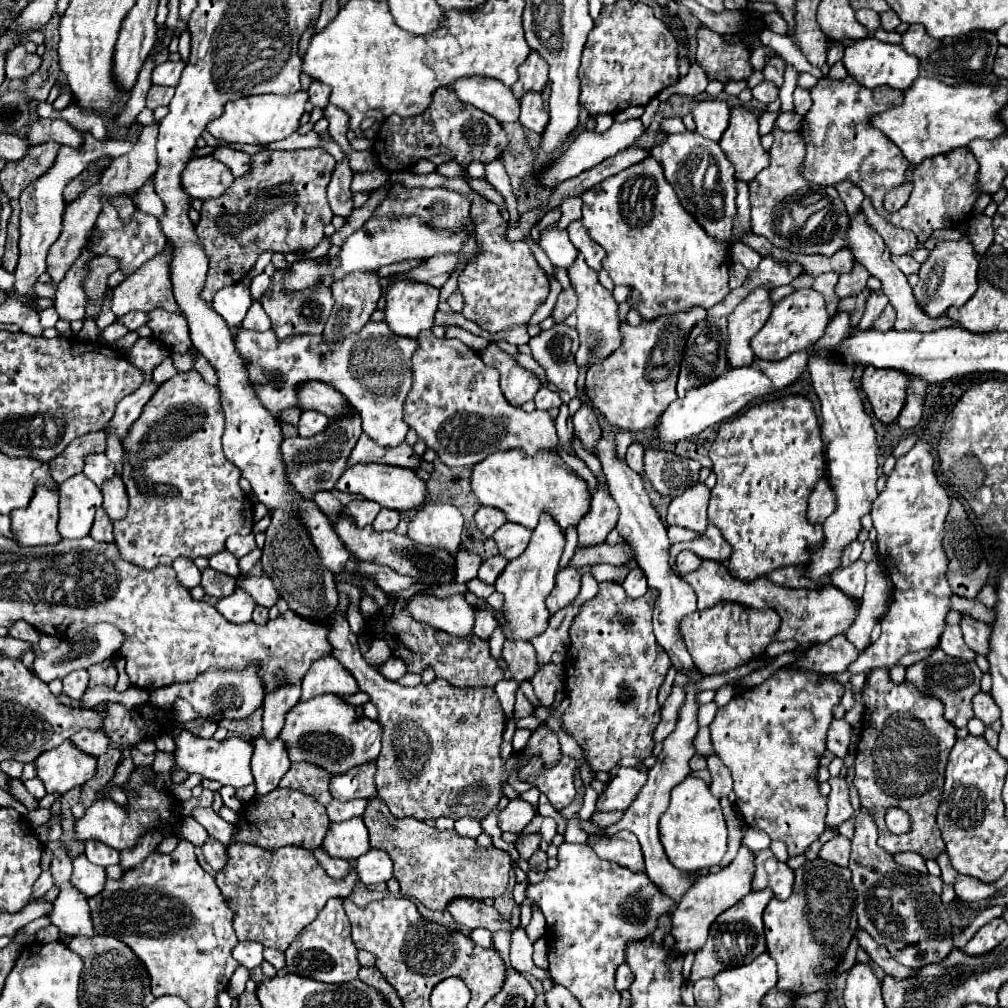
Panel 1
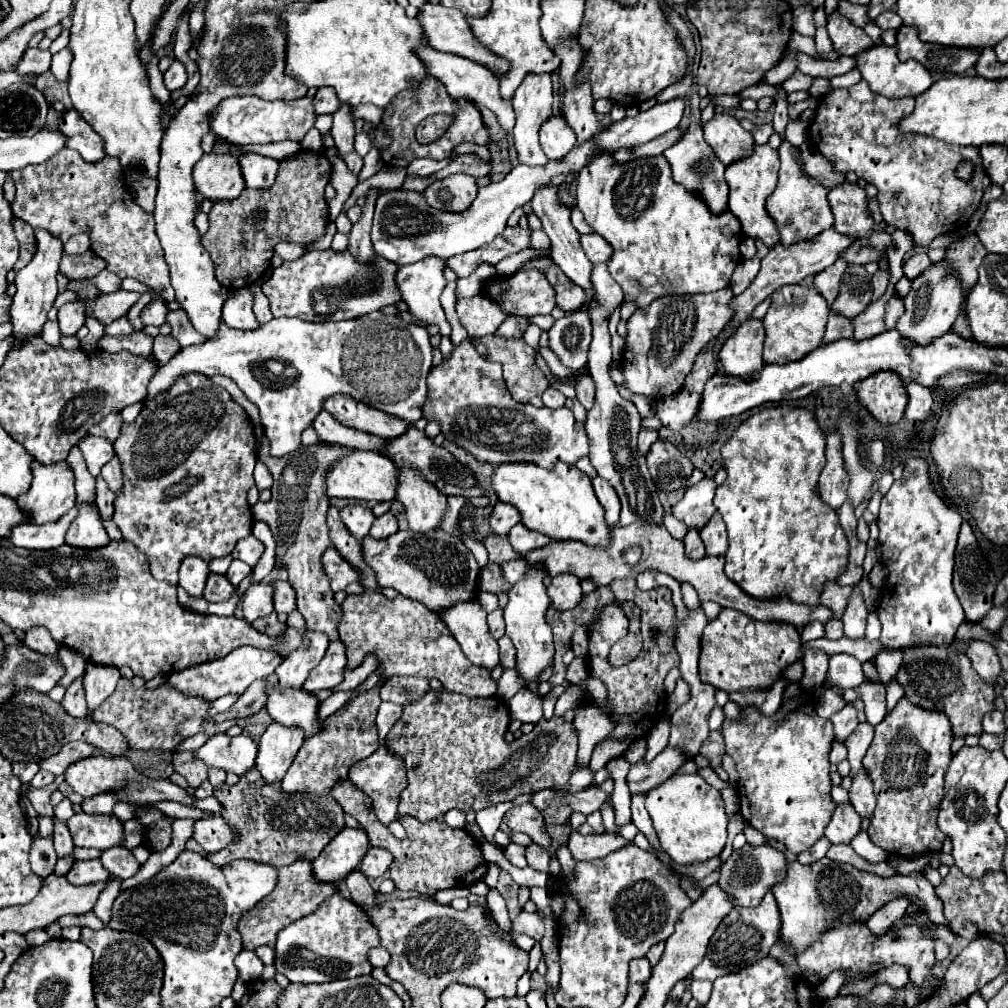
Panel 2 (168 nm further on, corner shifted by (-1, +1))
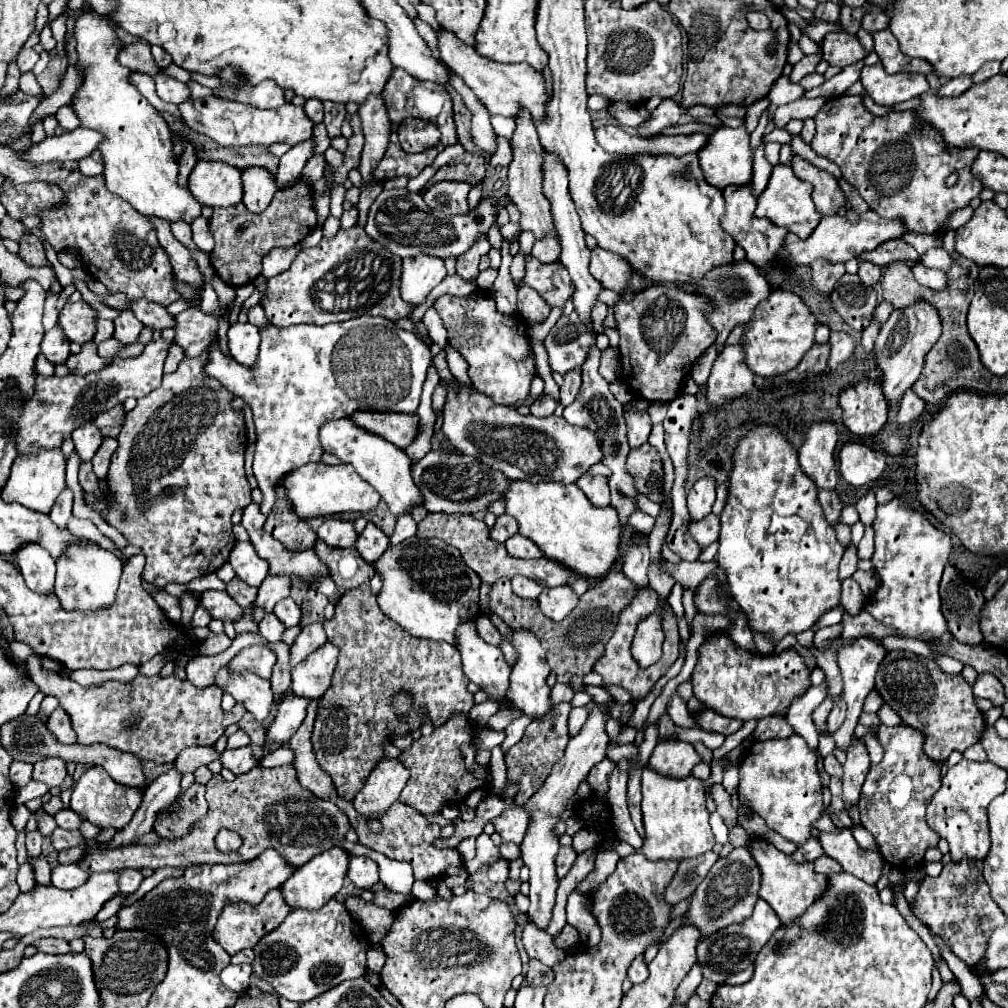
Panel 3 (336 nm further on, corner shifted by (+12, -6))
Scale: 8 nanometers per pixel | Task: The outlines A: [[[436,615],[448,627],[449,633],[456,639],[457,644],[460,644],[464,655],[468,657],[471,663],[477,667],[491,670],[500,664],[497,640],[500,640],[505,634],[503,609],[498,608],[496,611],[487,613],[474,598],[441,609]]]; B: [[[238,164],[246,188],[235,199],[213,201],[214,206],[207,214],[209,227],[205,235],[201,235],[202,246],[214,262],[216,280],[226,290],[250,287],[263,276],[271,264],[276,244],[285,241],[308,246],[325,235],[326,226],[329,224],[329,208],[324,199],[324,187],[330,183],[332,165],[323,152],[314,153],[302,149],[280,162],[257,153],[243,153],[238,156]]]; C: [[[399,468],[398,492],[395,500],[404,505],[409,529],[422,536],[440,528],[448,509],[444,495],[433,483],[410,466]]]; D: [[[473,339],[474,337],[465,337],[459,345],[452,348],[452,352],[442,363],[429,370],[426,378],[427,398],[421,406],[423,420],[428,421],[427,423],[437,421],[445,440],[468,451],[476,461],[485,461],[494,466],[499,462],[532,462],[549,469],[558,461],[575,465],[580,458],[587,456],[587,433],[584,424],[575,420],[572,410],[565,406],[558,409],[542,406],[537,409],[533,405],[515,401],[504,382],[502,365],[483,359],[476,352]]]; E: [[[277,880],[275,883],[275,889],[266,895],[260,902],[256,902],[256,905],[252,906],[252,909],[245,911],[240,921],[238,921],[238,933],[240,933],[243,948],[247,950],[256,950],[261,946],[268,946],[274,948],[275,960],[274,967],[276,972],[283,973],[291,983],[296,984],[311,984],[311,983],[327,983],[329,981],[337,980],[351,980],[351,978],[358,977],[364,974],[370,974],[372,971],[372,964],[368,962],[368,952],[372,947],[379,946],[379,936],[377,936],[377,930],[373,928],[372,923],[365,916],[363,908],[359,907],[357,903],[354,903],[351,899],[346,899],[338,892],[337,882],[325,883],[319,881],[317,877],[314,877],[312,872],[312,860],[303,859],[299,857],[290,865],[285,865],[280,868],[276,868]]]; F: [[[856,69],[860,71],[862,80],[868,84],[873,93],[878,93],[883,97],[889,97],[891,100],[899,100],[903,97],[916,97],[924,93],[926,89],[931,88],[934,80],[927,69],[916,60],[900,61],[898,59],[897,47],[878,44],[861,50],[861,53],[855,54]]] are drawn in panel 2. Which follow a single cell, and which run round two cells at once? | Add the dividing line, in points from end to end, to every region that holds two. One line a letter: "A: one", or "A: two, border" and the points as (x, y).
A: two, border (487, 613), (487, 627), (489, 633), (496, 640)
B: two, border (279, 162), (271, 184), (262, 188), (246, 187)
C: one
D: one
E: two, border (337, 892), (328, 896), (310, 914), (288, 924), (276, 936), (274, 948)
F: one

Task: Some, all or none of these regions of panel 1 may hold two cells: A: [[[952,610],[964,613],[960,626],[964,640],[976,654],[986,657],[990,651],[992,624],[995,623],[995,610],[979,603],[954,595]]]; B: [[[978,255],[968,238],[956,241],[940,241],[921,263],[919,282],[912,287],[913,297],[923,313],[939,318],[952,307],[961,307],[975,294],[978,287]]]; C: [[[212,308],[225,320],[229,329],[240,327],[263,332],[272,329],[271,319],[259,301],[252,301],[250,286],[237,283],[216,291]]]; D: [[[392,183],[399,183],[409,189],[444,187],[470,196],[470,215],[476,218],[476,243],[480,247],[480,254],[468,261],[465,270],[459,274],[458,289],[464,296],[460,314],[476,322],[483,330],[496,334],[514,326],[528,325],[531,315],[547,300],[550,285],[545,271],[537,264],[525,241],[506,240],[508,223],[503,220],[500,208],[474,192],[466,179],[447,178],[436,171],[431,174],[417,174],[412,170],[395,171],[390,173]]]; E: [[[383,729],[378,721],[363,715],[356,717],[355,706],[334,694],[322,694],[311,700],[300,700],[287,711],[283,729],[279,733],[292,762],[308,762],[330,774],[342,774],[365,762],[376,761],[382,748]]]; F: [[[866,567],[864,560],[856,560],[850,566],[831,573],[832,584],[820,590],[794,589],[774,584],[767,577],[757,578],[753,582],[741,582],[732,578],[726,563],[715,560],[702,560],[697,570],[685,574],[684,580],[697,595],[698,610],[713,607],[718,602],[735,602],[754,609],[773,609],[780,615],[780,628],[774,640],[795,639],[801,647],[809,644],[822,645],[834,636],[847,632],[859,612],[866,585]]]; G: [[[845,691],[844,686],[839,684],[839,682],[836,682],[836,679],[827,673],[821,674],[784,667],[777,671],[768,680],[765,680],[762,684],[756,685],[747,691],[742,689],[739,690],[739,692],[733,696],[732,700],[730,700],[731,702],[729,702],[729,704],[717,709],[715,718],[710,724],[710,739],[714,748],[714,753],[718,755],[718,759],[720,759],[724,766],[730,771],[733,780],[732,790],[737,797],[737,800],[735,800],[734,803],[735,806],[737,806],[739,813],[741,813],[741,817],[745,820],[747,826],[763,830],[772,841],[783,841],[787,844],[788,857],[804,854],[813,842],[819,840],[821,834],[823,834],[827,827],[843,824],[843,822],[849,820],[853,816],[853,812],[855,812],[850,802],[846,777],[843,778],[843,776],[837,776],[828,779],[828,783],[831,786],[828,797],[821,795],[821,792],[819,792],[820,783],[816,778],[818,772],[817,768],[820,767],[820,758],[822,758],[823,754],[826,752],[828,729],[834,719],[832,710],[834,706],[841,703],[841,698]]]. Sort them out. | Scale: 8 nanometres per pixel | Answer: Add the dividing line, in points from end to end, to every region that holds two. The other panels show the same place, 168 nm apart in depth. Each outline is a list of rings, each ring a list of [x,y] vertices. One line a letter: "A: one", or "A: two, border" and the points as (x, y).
A: two, border (964, 615), (969, 614), (991, 625)
B: one
C: two, border (252, 301), (240, 323), (241, 326)
D: one
E: one
F: two, border (831, 584), (845, 593), (858, 604)
G: two, border (827, 797), (827, 810), (824, 820), (826, 827)

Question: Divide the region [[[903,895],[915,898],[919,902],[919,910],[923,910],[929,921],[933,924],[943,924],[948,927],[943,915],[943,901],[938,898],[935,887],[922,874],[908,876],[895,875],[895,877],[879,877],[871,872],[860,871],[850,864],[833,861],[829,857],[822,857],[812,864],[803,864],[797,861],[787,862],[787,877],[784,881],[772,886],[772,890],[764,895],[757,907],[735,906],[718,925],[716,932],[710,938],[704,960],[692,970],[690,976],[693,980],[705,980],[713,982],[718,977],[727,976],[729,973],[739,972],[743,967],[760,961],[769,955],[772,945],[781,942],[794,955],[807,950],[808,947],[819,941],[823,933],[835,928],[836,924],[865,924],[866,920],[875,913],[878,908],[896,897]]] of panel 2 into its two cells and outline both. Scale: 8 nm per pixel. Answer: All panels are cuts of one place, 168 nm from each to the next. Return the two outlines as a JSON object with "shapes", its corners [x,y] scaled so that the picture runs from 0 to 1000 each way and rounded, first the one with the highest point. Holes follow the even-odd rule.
{"shapes":[[[[818,849],[806,857],[781,855],[780,872],[767,878],[765,885],[774,906],[773,933],[788,947],[801,942],[829,917],[858,917],[871,901],[896,888],[908,891],[912,895],[912,903],[916,903],[923,915],[940,920],[936,908],[936,894],[915,867],[877,871]]],[[[766,885],[760,886],[751,900],[729,899],[712,918],[704,931],[698,952],[687,962],[685,970],[707,974],[761,949],[766,938],[774,935],[774,917],[774,906]]]]}

